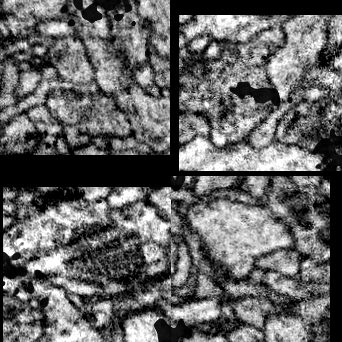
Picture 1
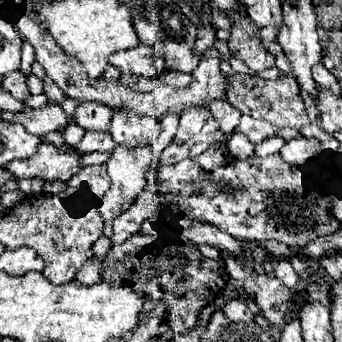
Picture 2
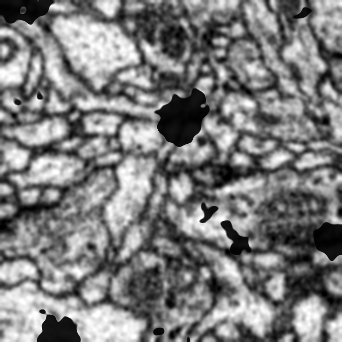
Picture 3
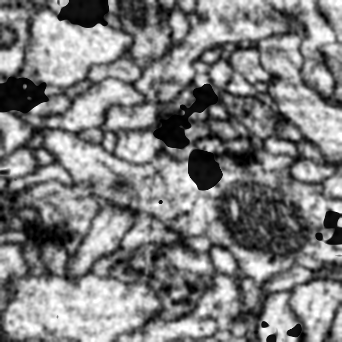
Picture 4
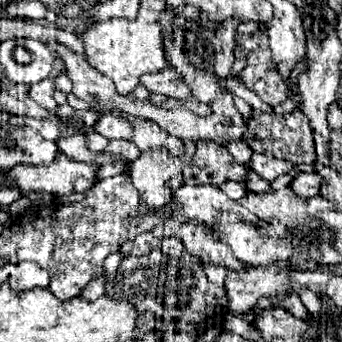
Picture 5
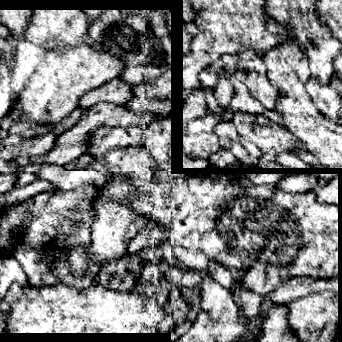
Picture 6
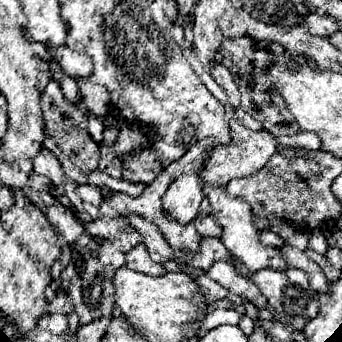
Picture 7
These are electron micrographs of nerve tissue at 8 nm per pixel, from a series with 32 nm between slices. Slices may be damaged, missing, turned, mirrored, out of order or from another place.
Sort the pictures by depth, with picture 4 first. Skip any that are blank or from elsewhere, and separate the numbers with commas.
4, 6, 7, 1, 3, 2, 5

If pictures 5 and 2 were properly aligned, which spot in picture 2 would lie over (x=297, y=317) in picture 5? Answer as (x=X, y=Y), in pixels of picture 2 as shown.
(x=291, y=287)

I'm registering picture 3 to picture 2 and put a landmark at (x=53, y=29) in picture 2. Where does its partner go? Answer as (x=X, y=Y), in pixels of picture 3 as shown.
(x=65, y=42)

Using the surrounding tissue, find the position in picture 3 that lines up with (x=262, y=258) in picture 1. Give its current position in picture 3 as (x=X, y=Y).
(x=116, y=74)

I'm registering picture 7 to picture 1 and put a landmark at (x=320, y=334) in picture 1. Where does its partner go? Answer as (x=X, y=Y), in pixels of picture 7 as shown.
(x=160, y=183)

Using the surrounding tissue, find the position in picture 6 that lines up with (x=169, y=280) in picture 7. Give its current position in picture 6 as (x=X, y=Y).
(x=73, y=100)

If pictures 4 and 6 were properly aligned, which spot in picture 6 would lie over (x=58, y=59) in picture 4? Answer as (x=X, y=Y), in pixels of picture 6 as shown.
(x=42, y=96)

